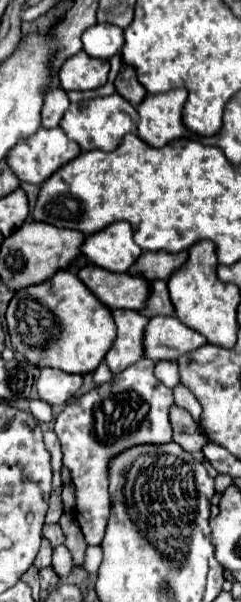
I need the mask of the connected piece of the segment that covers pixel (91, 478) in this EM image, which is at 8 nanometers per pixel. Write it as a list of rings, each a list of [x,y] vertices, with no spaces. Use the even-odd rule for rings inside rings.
[[[151,359],[133,363],[121,375],[115,375],[109,383],[103,383],[71,401],[55,419],[55,433],[63,451],[63,467],[71,471],[71,479],[77,487],[77,507],[73,515],[77,517],[87,545],[101,545],[103,541],[111,509],[107,493],[109,459],[133,445],[167,443],[173,439],[169,421],[173,391],[155,379],[153,369],[155,361]]]

